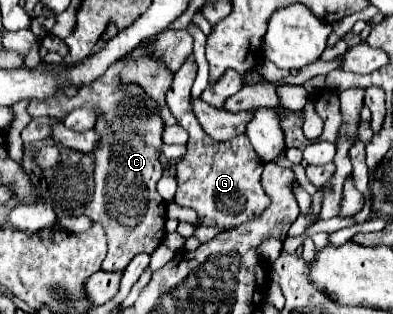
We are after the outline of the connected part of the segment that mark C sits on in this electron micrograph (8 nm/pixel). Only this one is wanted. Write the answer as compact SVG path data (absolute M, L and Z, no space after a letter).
M145 48L133 50L125 62L115 62L113 66L109 66L109 70L101 78L97 78L97 82L91 82L89 86L81 86L81 90L75 96L65 96L61 92L61 94L53 94L53 98L47 98L45 102L31 102L27 108L27 112L33 118L35 116L49 116L55 120L63 120L71 112L71 108L89 106L89 108L95 108L99 112L99 120L97 120L95 130L101 134L101 146L97 146L97 150L95 150L95 194L93 194L93 200L87 208L89 210L87 214L91 216L91 220L99 222L105 228L109 252L107 252L107 258L103 260L103 270L107 270L107 272L125 270L127 264L141 252L153 254L165 236L167 202L159 196L159 192L155 188L157 180L163 176L159 154L161 154L161 144L163 144L161 134L163 134L165 126L161 122L157 106L145 96L145 92L135 84L121 84L121 80L119 80L121 68L129 60L137 60L143 52L145 52Z

